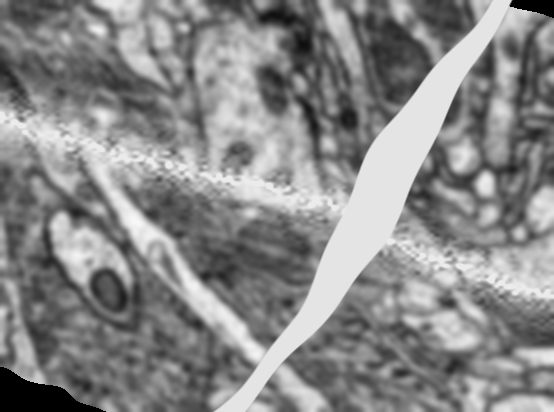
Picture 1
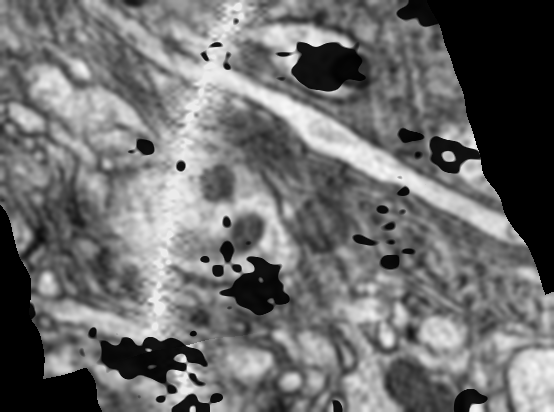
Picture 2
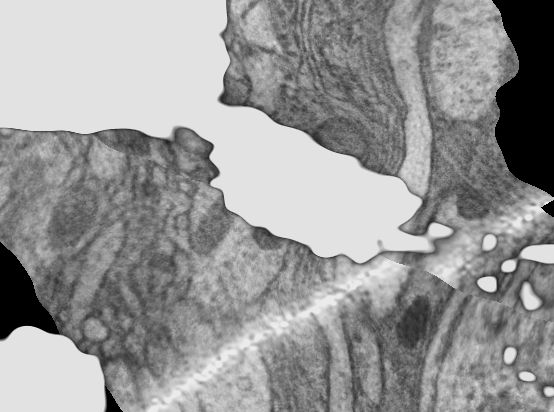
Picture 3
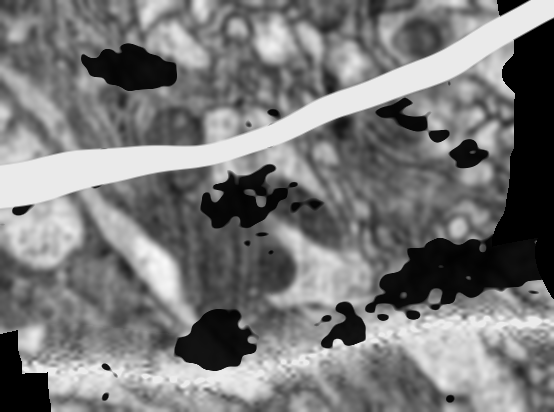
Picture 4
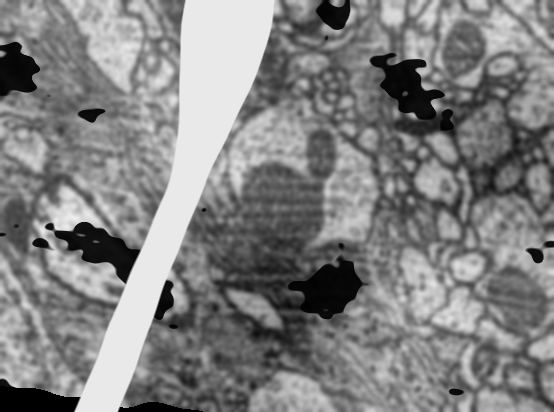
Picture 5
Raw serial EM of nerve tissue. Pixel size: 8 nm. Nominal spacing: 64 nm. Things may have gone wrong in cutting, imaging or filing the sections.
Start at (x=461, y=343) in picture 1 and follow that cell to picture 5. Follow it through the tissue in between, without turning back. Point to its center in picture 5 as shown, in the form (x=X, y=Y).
(x=462, y=314)

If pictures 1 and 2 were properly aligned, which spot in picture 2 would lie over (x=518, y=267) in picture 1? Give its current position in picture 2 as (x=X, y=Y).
(x=365, y=398)

